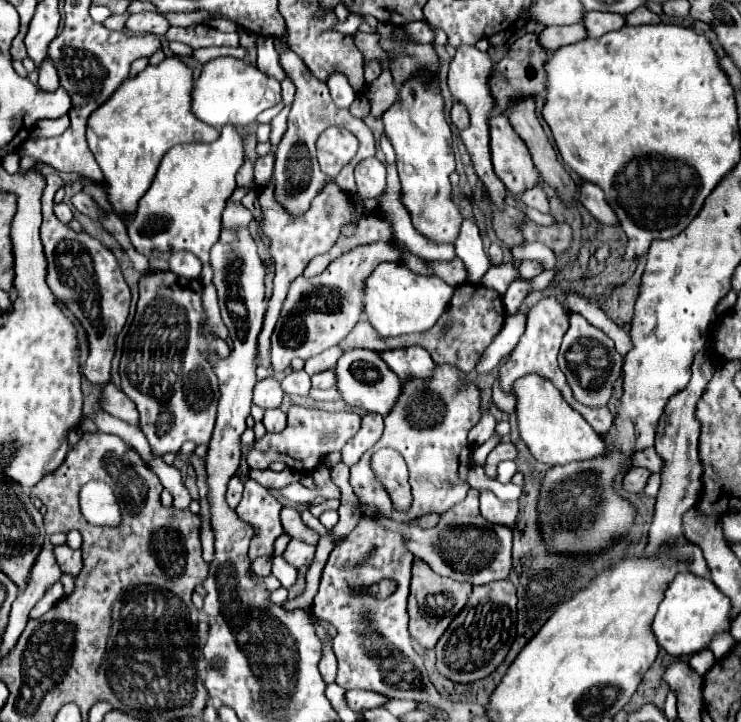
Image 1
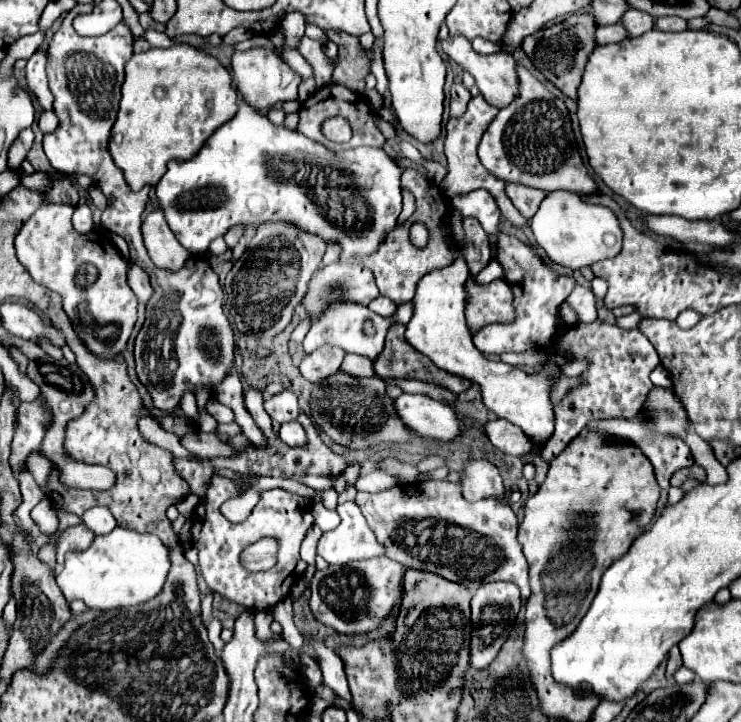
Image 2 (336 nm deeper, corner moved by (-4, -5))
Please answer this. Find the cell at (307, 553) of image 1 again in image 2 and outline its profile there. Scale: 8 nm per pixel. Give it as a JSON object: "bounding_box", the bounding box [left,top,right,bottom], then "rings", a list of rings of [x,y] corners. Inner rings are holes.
{"bounding_box":[318,502,384,564],"rings":[[[356,502],[338,504],[336,510],[342,522],[336,530],[322,534],[318,542],[318,556],[322,556],[328,564],[348,564],[384,556],[384,544],[376,540]]]}

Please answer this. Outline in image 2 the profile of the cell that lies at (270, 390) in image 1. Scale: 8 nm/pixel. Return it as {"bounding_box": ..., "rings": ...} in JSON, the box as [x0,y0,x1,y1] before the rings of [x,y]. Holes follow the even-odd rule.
{"bounding_box":[264,390,300,424],"rings":[[[284,390],[284,392],[276,394],[276,396],[272,396],[270,400],[266,400],[264,402],[264,408],[266,408],[268,416],[272,420],[276,420],[278,424],[296,420],[298,414],[300,414],[300,406],[298,406],[296,394],[290,392],[290,390]]]}

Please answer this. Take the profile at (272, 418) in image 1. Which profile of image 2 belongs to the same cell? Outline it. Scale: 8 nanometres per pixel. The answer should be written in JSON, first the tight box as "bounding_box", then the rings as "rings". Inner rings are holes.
{"bounding_box":[280,422,306,446],"rings":[[[286,422],[280,426],[280,440],[288,446],[304,446],[306,444],[306,432],[300,426],[300,422]]]}

